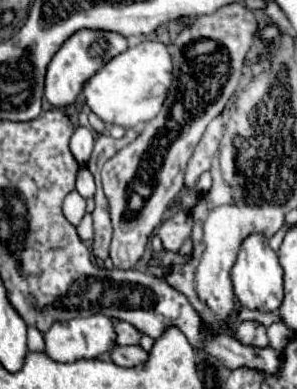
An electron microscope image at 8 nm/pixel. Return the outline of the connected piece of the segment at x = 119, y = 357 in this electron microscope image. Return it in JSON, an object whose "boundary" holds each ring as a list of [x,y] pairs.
{"boundary":[[[131,345],[131,347],[113,347],[111,349],[111,361],[117,363],[117,365],[121,365],[121,367],[139,365],[145,359],[147,359],[147,351],[143,351],[137,345]]]}

